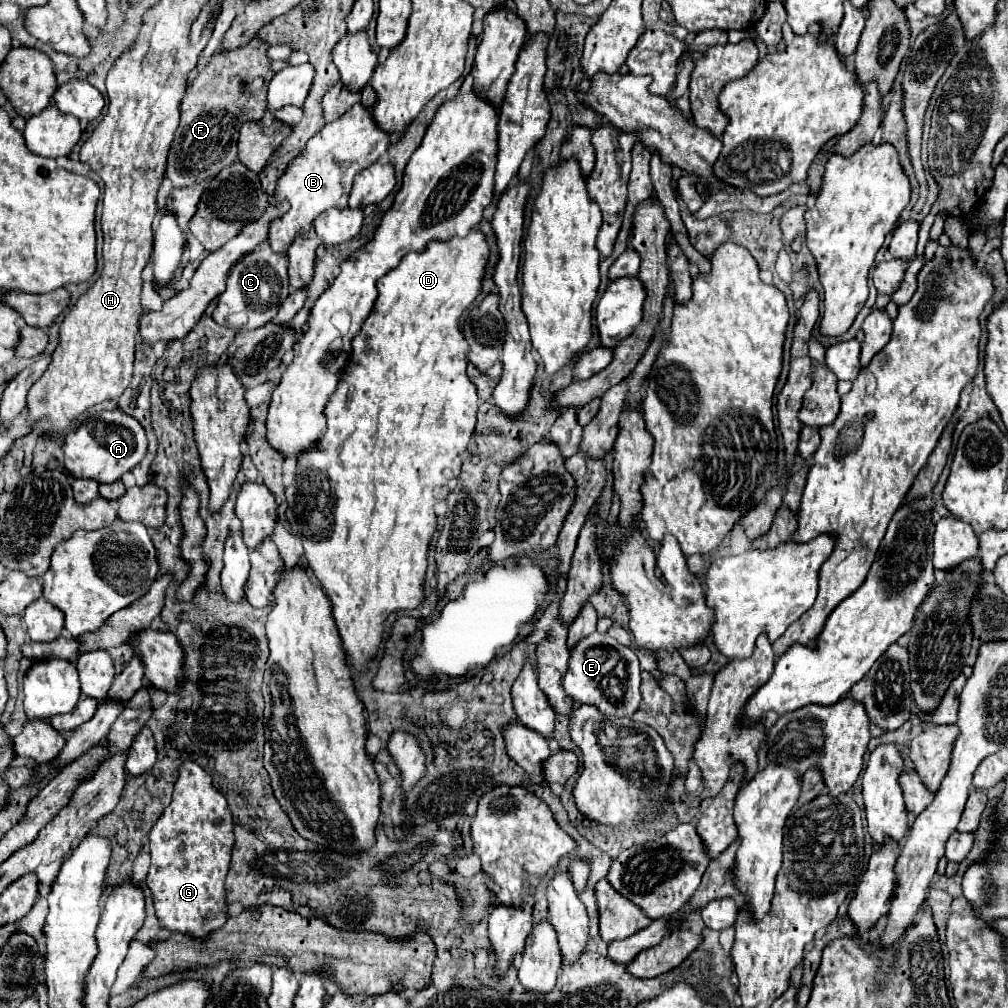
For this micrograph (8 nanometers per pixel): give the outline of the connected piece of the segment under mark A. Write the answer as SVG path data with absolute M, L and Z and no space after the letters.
M100 409L86 417L76 431L70 431L64 437L64 467L72 477L88 477L74 479L74 499L78 503L90 503L98 497L98 483L114 483L122 477L122 473L130 471L146 453L146 433L142 425L126 415L120 409L108 411Z

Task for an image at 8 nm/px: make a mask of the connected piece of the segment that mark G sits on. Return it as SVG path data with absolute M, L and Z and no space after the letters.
M186 761L180 767L172 803L150 831L152 863L146 885L152 891L156 917L164 929L204 939L226 923L224 879L232 845L232 813L226 799L212 787L210 775L198 763Z

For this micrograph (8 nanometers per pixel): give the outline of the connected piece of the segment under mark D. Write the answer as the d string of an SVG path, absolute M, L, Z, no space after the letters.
M470 231L466 237L456 237L450 241L432 241L426 251L422 253L408 253L402 257L400 265L392 271L388 271L378 281L378 299L364 321L360 333L354 337L350 359L342 371L342 377L338 381L338 387L334 395L326 403L326 421L328 429L320 437L318 445L314 449L308 449L300 455L294 481L286 487L286 519L290 523L290 529L294 535L300 535L304 545L304 557L308 569L318 577L320 587L326 591L330 603L332 603L332 615L336 621L336 627L340 631L344 649L350 655L350 665L356 671L366 671L366 663L376 655L380 643L382 643L382 623L384 619L398 611L398 609L414 609L424 601L424 575L426 575L426 557L428 557L428 543L436 529L436 513L434 505L448 497L450 483L458 477L462 467L462 455L466 451L466 445L474 433L476 425L476 407L478 407L478 395L476 387L470 383L466 375L466 349L468 343L464 341L462 331L458 329L458 319L464 313L464 309L478 297L482 287L482 275L488 261L488 243L480 231Z

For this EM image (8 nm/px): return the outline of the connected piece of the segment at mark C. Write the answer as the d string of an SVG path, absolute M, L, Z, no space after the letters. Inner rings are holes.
M262 243L252 253L244 255L230 269L230 275L226 281L226 291L218 295L218 305L212 313L212 319L218 325L224 325L230 317L240 317L240 321L236 323L236 327L240 327L240 329L258 329L258 327L264 327L272 319L274 319L274 323L288 323L302 309L302 305L306 301L306 291L298 289L288 295L286 267L288 267L286 255L274 253L268 243ZM284 299L286 299L286 303L284 303Z

